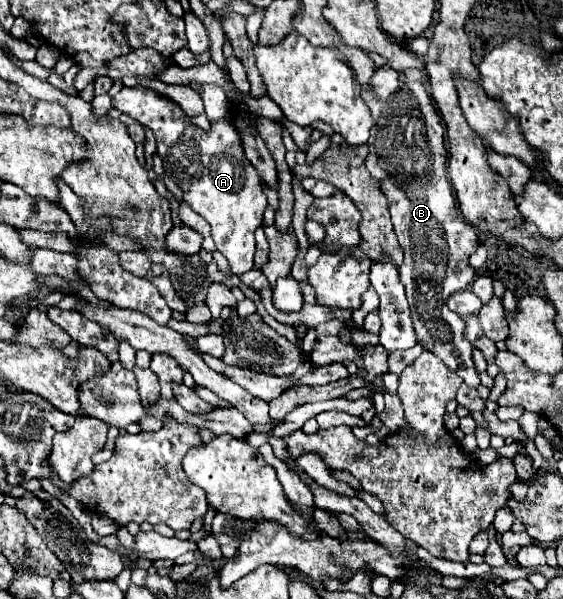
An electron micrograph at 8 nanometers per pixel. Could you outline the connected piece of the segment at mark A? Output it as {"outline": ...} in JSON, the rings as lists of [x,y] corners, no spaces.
{"outline":[[[141,85],[122,88],[112,98],[112,108],[132,116],[144,128],[152,130],[156,140],[158,132],[166,136],[162,144],[156,144],[158,156],[164,160],[164,170],[184,190],[184,200],[192,206],[192,210],[212,226],[212,240],[226,256],[230,272],[242,276],[254,268],[254,232],[262,226],[262,214],[268,200],[260,188],[256,170],[244,158],[241,138],[234,122],[224,118],[214,122],[210,132],[200,130],[174,100]]]}

